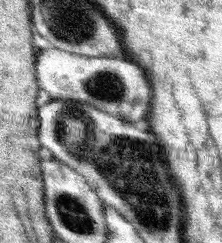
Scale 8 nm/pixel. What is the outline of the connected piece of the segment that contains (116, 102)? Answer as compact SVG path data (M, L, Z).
M41 45L37 48L35 78L39 82L39 90L49 92L53 98L83 100L102 112L130 123L147 119L152 100L151 88L144 71L129 58L71 54Z

